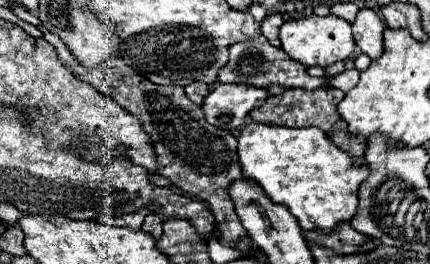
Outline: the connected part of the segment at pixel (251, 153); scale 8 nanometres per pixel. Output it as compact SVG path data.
M249 123L239 135L239 161L243 175L257 181L273 203L287 205L303 231L321 231L323 235L357 213L357 191L369 175L365 165L355 165L353 155L341 151L321 129L275 127Z

